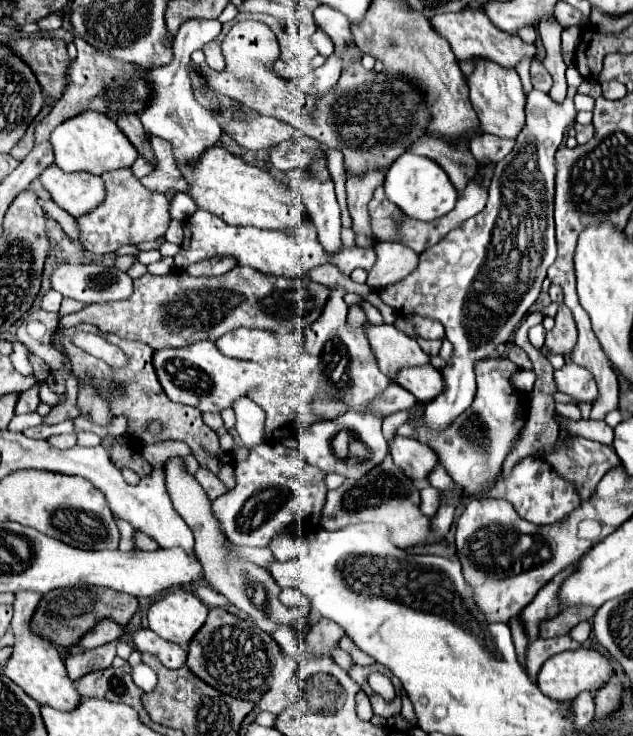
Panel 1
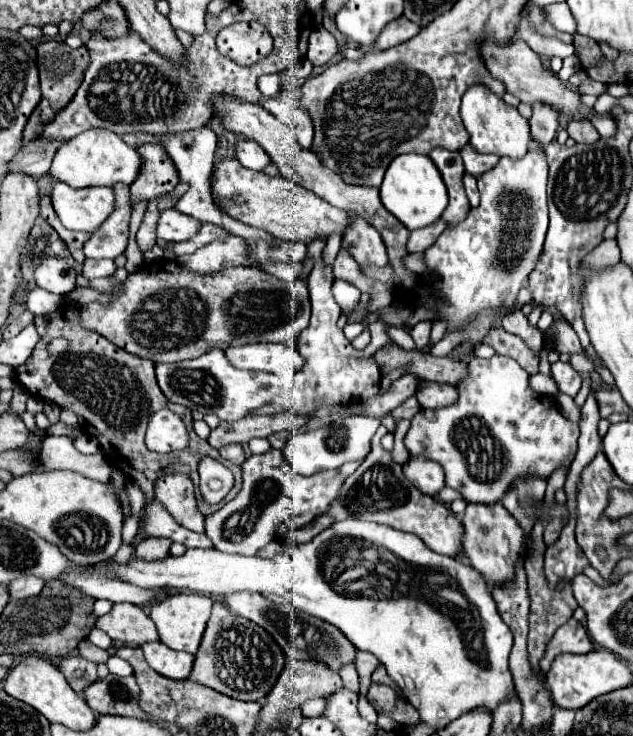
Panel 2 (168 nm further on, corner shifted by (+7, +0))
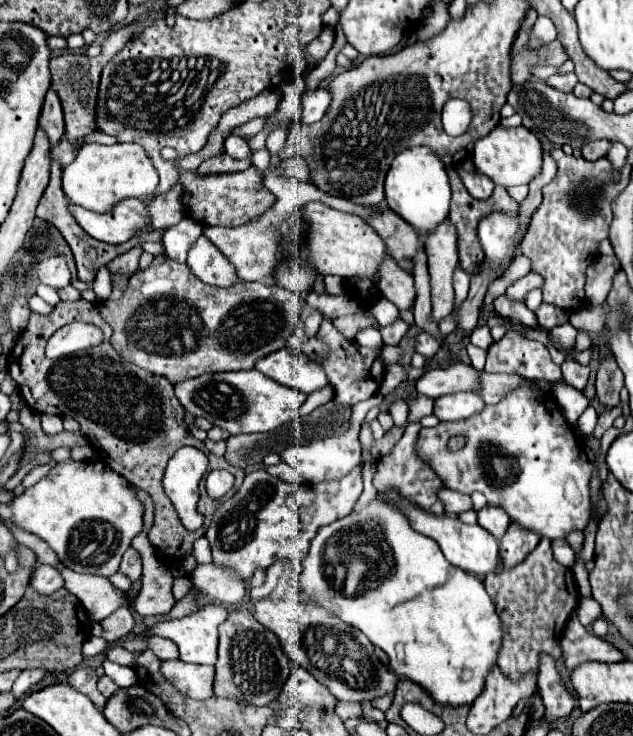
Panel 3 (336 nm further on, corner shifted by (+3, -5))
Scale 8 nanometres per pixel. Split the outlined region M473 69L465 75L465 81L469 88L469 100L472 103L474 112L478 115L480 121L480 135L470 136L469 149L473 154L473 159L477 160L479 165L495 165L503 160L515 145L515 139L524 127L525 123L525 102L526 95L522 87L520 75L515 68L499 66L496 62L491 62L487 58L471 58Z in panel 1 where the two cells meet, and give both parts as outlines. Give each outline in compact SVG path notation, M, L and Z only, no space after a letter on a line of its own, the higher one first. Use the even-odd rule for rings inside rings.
M471 58L473 69L465 75L469 100L480 121L481 133L499 138L516 139L525 123L526 95L515 68L499 66L487 58Z
M488 133L472 135L470 139L468 147L479 165L495 165L501 162L515 145L515 139L499 138Z

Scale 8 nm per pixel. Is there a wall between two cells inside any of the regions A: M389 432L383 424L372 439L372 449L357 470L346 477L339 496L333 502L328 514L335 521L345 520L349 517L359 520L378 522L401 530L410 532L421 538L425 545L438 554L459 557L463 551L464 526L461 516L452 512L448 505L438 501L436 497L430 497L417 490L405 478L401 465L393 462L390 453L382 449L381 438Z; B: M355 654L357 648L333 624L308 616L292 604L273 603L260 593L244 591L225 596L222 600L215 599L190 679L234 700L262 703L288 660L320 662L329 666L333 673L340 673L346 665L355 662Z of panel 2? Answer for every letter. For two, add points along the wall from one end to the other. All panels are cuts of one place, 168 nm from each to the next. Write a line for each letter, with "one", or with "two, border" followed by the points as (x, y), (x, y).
A: one
B: two, border (222, 599), (225, 605), (234, 613), (260, 625), (275, 640), (288, 659)

